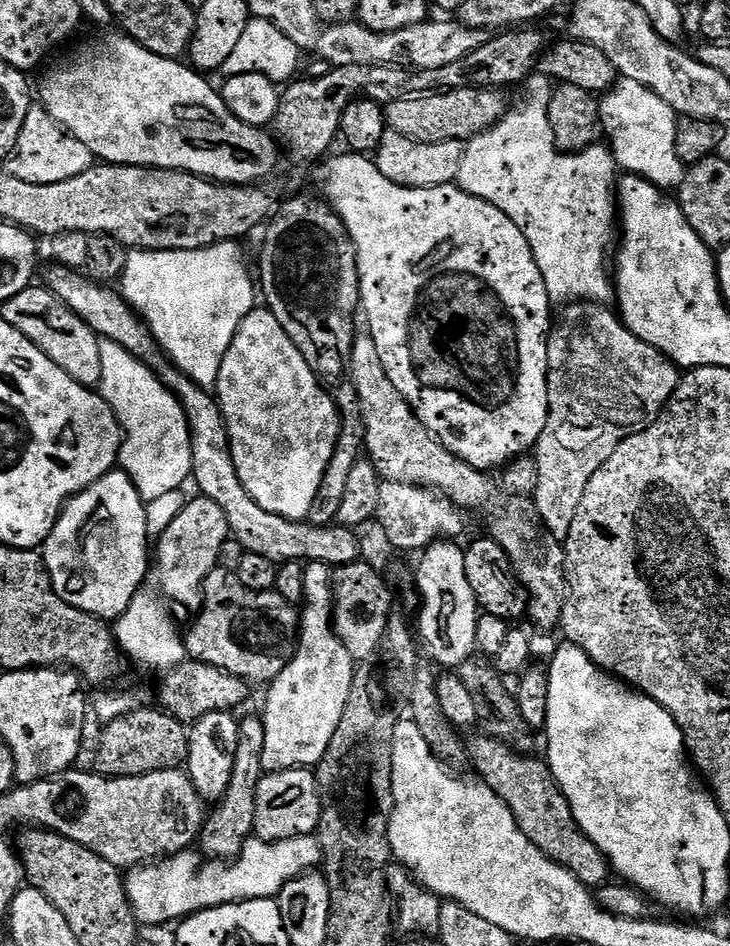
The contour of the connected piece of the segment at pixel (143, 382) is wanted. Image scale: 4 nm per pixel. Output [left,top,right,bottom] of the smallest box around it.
[98,340,192,502]

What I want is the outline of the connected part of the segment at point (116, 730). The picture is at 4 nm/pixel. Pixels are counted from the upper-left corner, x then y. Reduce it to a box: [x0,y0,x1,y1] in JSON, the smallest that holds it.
[95,706,189,776]

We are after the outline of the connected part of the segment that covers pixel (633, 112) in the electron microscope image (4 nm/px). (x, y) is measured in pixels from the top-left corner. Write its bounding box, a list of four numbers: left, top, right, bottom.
[600,79,687,190]

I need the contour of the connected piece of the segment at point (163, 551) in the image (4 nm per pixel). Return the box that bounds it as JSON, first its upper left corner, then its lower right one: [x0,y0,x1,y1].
[150,495,230,606]

